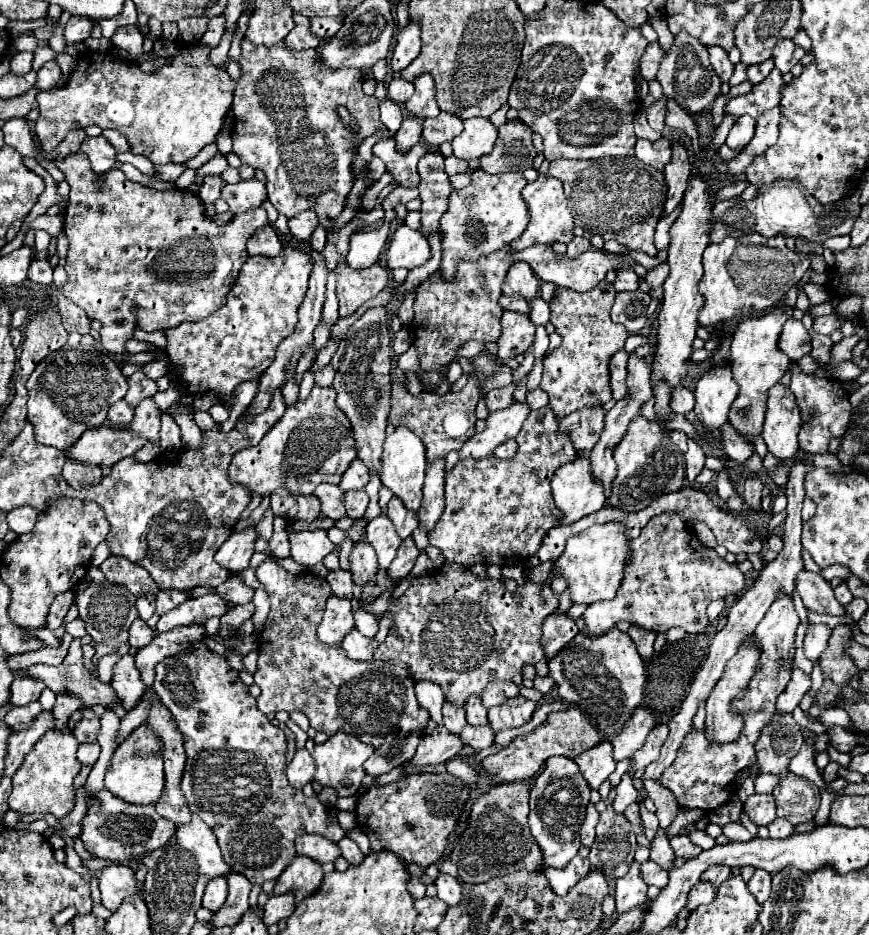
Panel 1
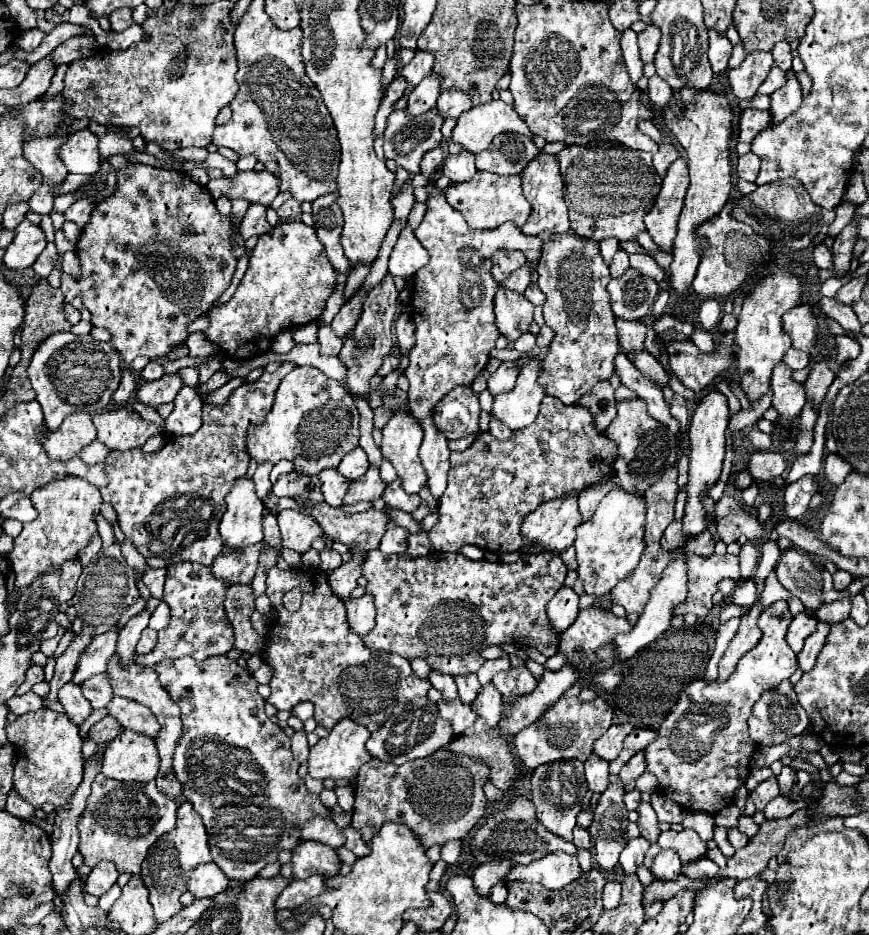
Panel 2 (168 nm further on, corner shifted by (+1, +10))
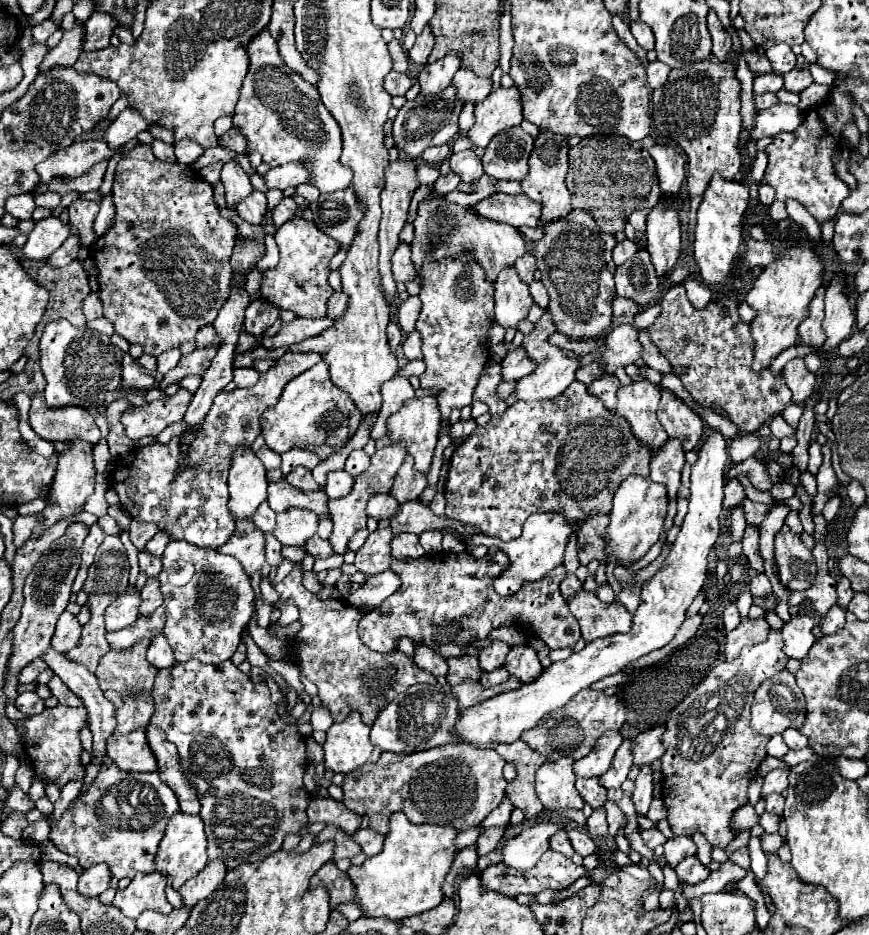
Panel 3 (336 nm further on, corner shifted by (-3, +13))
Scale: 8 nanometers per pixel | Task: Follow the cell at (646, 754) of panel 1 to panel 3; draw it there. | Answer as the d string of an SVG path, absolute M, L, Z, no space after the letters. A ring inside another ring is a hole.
M630 739L622 742L614 755L610 769L600 777L600 785L602 787L606 787L606 789L618 789L624 783L624 779L628 777L628 771L632 767L632 753L628 751L628 747L632 747Z

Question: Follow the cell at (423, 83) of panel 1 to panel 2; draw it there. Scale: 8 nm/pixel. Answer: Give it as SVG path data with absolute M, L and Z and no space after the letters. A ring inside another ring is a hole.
M416 50L414 60L402 68L402 76L408 80L408 84L418 86L432 72L432 64L434 64L434 56L430 52Z

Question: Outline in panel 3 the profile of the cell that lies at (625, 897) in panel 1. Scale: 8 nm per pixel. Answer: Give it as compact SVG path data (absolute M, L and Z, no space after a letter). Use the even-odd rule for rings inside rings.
M646 829L646 831L642 831L642 839L644 839L644 843L646 843L650 849L666 843L666 837L664 837L658 829Z

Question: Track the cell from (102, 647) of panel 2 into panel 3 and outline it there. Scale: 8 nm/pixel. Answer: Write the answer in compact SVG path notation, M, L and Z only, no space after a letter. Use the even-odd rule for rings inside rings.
M126 587L124 593L120 593L104 611L106 629L116 631L122 627L132 625L138 619L138 607L140 607L140 591L136 587Z

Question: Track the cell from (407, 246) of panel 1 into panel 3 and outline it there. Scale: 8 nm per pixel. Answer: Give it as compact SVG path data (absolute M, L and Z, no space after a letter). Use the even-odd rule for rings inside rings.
M400 243L392 255L392 273L396 283L408 283L414 279L414 265L410 261L410 245Z

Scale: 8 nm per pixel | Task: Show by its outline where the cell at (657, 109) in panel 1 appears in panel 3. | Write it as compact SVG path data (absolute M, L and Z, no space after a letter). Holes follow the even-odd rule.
M652 61L652 63L648 63L648 85L650 85L652 89L662 87L662 85L666 83L666 79L668 79L668 73L670 73L670 67L664 65L662 61Z

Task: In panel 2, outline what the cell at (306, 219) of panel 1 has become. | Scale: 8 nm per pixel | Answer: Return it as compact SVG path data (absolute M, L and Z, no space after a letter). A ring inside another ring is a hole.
M294 198L286 200L286 202L278 208L278 216L280 216L282 220L296 220L296 218L300 218L300 214L302 214L300 202L294 200Z

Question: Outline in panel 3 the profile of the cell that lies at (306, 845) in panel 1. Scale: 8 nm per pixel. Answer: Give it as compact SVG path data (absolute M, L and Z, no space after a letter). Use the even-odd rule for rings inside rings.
M332 797L312 799L312 803L308 803L306 813L308 813L310 823L324 821L324 823L342 827L342 831L346 831L346 833L354 833L360 827L360 821L362 821L362 815L350 811L344 803L334 801Z

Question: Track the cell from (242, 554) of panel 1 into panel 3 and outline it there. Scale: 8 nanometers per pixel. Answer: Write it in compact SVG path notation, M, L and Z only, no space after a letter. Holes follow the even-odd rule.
M238 445L232 453L228 489L230 511L236 519L250 519L256 507L266 501L266 469L250 447Z

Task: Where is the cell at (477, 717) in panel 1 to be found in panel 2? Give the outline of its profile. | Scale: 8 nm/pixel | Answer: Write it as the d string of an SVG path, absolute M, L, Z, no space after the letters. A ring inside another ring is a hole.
M468 674L468 676L460 676L460 678L454 678L456 680L456 686L458 686L458 694L460 694L460 700L464 704L472 704L472 700L478 696L480 692L480 682L476 678L476 674Z

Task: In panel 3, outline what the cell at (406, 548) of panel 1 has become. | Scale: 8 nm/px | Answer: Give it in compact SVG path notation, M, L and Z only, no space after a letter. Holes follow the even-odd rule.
M424 531L424 533L420 535L420 545L424 547L424 551L426 551L428 555L442 551L440 541L442 541L442 533L440 533L440 531Z

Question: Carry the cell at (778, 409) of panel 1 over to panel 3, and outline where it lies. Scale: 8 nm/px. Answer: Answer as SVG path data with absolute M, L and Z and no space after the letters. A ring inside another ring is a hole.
M792 359L784 369L782 375L786 379L786 385L792 391L792 401L794 403L804 403L816 387L816 375L806 369L804 359Z

